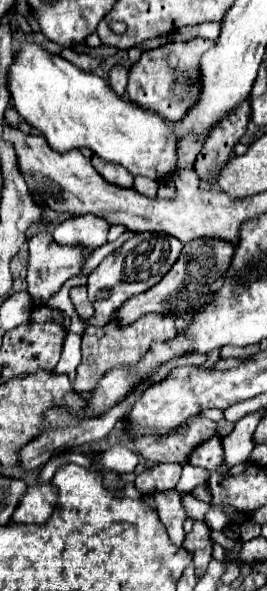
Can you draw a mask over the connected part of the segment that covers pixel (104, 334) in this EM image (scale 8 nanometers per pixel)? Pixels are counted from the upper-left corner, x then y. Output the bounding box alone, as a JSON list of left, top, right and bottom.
[74,314,176,394]

